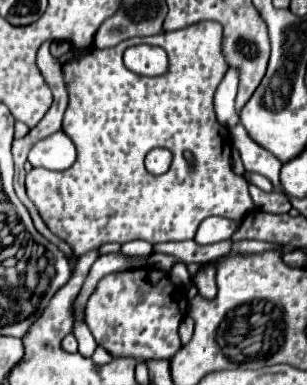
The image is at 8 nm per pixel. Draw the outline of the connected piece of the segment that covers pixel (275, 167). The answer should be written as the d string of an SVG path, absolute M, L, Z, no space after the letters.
M236 124L230 128L230 136L232 136L232 142L234 146L240 150L240 156L242 156L242 162L244 162L244 168L250 170L250 172L258 172L262 176L266 176L274 190L282 192L282 186L280 186L280 180L278 180L278 172L280 172L280 166L282 162L270 154L268 150L264 150L262 146L258 146L248 134L246 130Z

